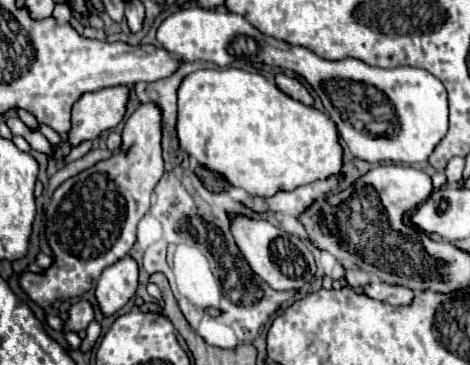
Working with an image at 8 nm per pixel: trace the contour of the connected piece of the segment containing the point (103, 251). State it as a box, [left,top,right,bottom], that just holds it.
[20,105,164,313]

